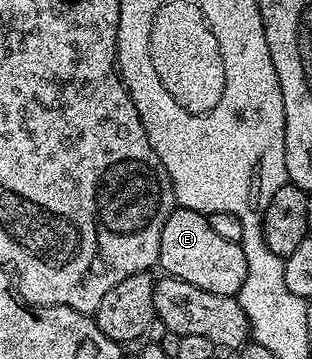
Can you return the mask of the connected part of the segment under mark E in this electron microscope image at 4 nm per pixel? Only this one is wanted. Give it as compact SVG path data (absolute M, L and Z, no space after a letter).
M175 208L164 224L157 265L162 266L163 275L179 278L188 284L196 284L196 288L204 288L204 292L217 294L237 295L246 275L246 261L241 245L219 236L212 229L207 215L181 208Z

